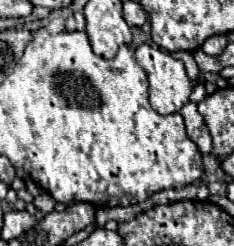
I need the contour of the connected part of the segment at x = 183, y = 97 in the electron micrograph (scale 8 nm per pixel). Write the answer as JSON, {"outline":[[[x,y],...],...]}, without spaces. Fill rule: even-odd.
{"outline":[[[144,43],[136,49],[136,61],[148,75],[150,105],[160,115],[176,113],[184,103],[188,103],[192,81],[186,77],[182,61],[150,43]]]}

